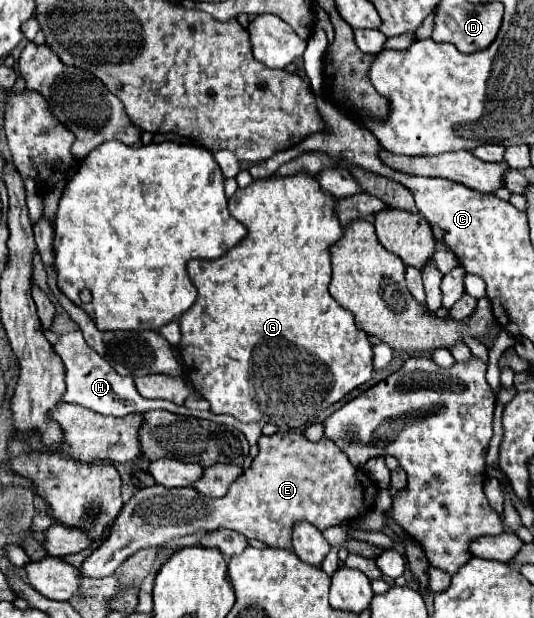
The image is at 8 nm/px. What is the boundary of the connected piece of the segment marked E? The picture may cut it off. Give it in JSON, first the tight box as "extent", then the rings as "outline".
{"extent":[80,431,378,577],"outline":[[[278,431],[274,435],[262,435],[260,453],[254,457],[248,471],[234,481],[230,491],[224,497],[208,497],[196,491],[194,487],[180,487],[180,489],[166,489],[162,485],[146,487],[134,493],[134,497],[124,505],[122,513],[118,515],[110,537],[100,543],[100,547],[82,563],[80,571],[84,577],[106,577],[114,573],[114,569],[144,547],[164,547],[166,543],[192,535],[192,533],[210,533],[218,529],[232,529],[242,533],[248,539],[258,539],[268,547],[292,549],[292,527],[300,521],[312,523],[316,529],[324,531],[334,525],[342,525],[348,519],[356,519],[366,515],[378,495],[378,487],[370,481],[370,477],[360,469],[354,467],[348,457],[334,445],[330,439],[322,437],[318,443],[308,441],[302,431]]]}

